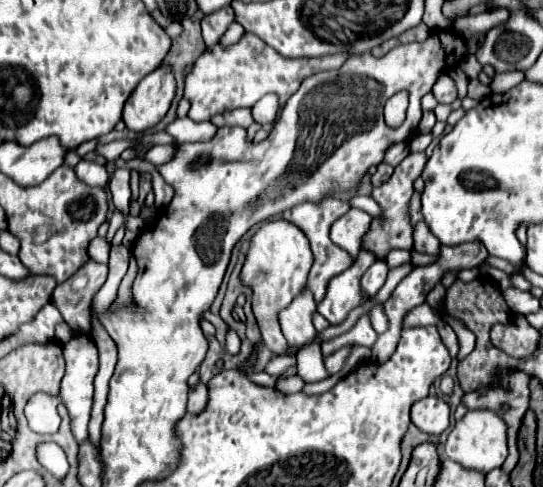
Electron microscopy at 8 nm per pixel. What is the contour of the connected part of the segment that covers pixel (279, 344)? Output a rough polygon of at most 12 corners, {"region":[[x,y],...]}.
{"region":[[283,218],[251,238],[239,280],[265,346],[284,355],[279,310],[305,288],[313,254]]}

